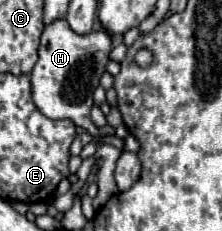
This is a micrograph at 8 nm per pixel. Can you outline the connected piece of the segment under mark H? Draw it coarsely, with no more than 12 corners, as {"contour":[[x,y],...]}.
{"contour":[[47,24],[31,72],[35,106],[91,136],[91,90],[111,48],[107,30]]}

